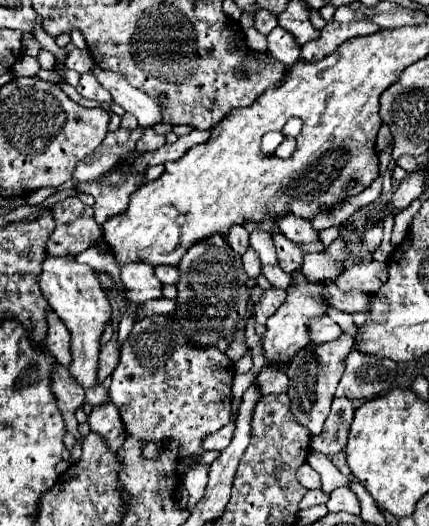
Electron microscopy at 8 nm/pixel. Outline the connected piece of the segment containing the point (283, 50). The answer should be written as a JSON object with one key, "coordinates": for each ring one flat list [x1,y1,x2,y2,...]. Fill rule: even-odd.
{"coordinates":[[274,27,268,35,268,51,280,59,286,67,294,65,300,59,300,45,296,45,296,41,292,41,292,35,282,29,282,27]]}

